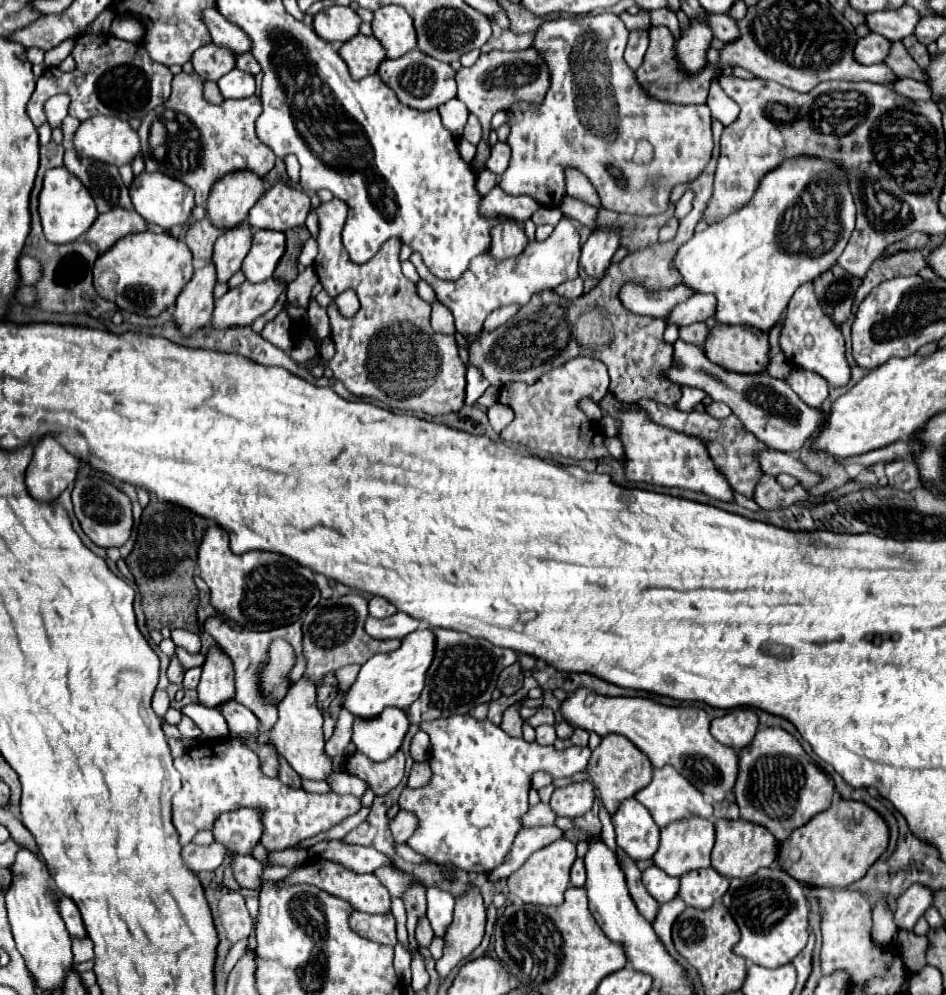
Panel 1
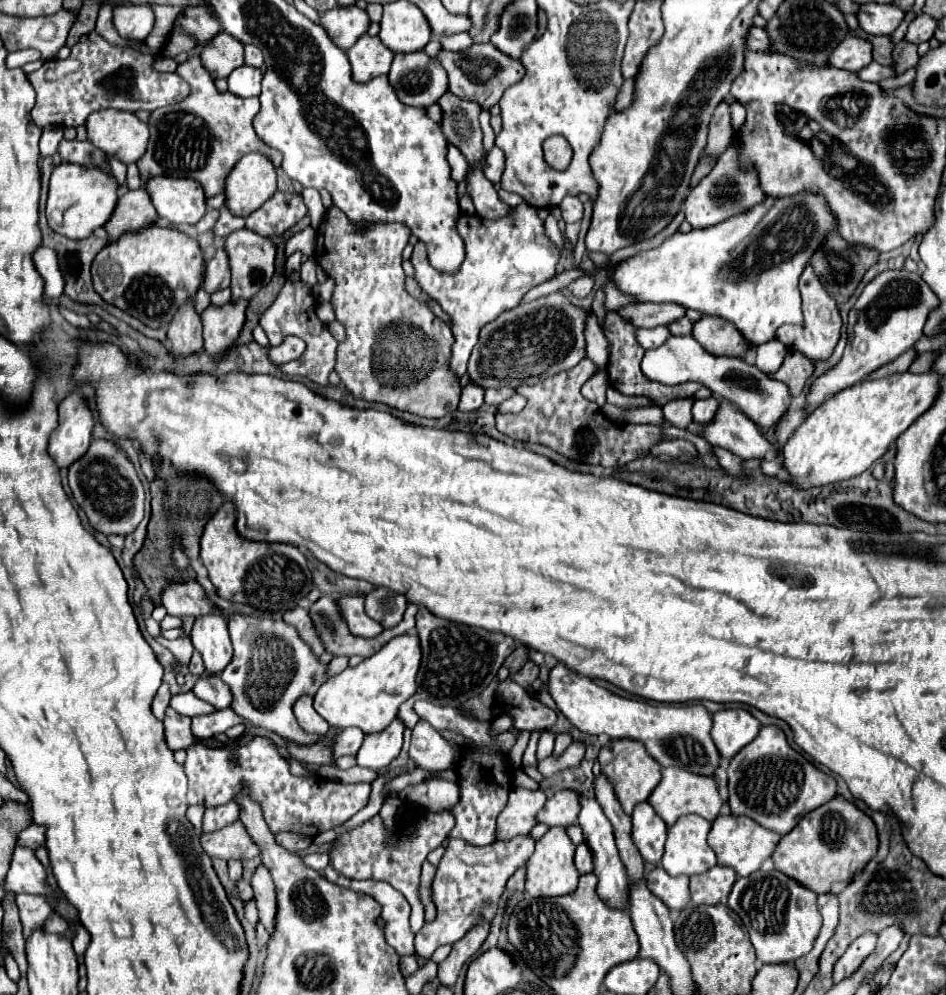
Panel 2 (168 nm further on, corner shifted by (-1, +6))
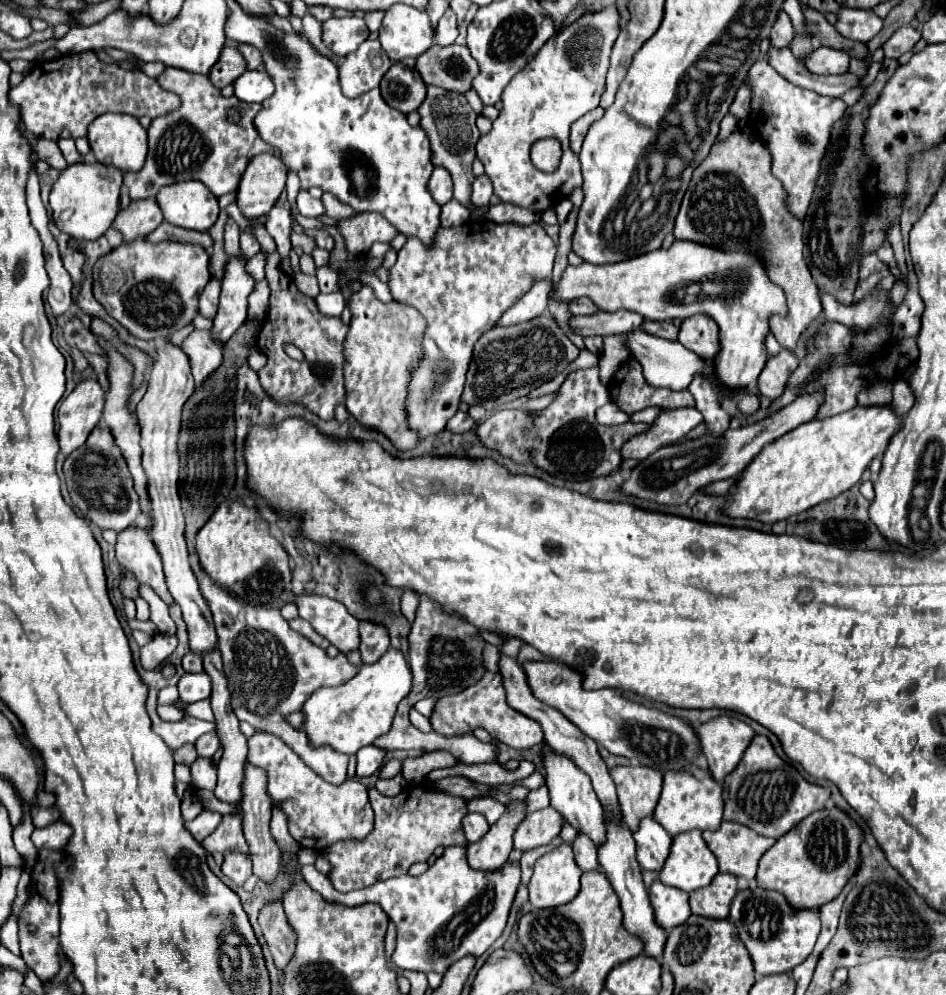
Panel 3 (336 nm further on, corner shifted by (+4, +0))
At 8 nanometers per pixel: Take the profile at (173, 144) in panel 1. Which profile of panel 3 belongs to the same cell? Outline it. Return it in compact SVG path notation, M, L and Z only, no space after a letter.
M166 69L156 77L162 89L168 89L180 97L180 109L156 117L148 129L148 157L138 173L124 173L124 185L130 189L130 199L154 197L162 187L198 179L216 197L234 193L240 177L252 157L260 153L280 155L256 133L254 117L260 111L256 103L244 103L238 97L222 97L206 75L194 75L184 69Z

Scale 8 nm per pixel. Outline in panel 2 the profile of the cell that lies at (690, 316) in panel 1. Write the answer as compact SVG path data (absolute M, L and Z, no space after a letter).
M631 303L621 307L619 313L635 327L653 329L657 325L669 325L685 317L687 309L677 303Z

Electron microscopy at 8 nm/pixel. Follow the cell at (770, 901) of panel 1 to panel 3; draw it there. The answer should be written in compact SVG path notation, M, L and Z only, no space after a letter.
M764 889L738 891L738 895L732 901L730 919L738 929L738 937L750 951L754 969L758 973L757 978L792 971L812 953L816 937L820 933L820 917L816 911L796 911L786 903L786 899L780 893Z

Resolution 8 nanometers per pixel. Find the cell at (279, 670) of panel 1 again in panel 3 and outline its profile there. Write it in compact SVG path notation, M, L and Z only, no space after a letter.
M192 549L192 571L198 579L202 597L206 599L218 635L218 649L224 659L224 673L228 677L228 689L232 695L232 709L240 721L250 723L258 731L278 735L310 769L314 769L324 781L342 785L348 779L346 765L348 755L336 753L334 749L320 747L312 749L302 731L292 729L284 717L292 711L302 709L302 703L318 687L334 687L350 681L358 667L352 665L344 653L328 657L324 649L314 645L304 635L290 629L288 621L276 607L250 605L232 593L216 585L202 569L196 551Z

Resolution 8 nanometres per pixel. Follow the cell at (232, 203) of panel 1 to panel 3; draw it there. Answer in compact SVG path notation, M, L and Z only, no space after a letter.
M258 155L254 157L238 185L236 203L248 219L266 215L286 185L286 173L280 157Z

